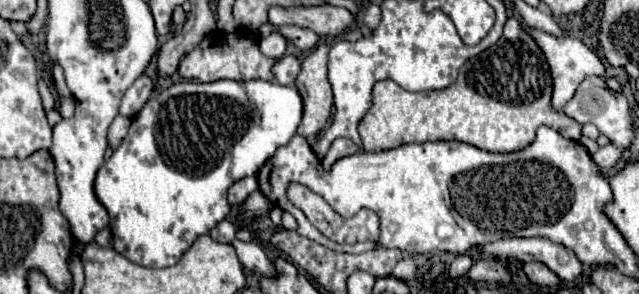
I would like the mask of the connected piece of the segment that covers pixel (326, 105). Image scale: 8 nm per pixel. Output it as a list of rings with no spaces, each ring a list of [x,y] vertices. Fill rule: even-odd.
[[[319,44],[303,62],[301,72],[295,78],[295,88],[303,98],[303,120],[297,128],[299,136],[309,140],[309,146],[315,144],[319,132],[327,126],[333,108],[333,92],[327,82],[327,54],[329,46]]]

